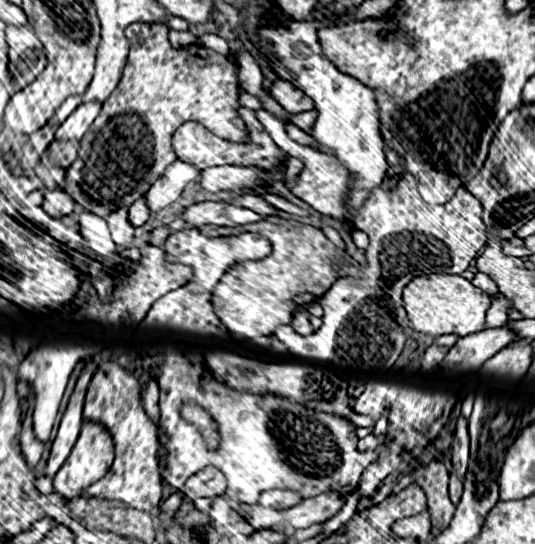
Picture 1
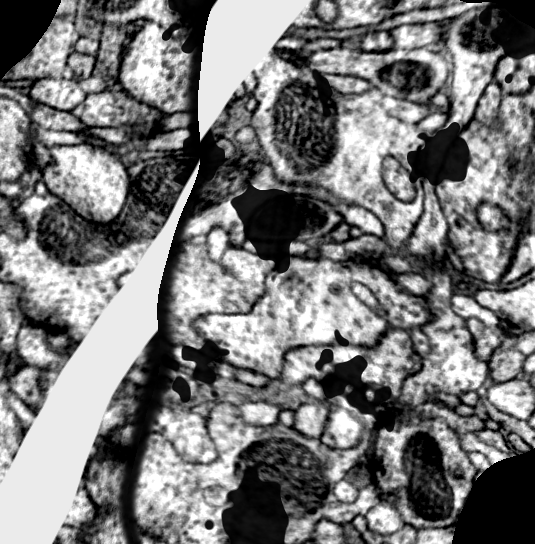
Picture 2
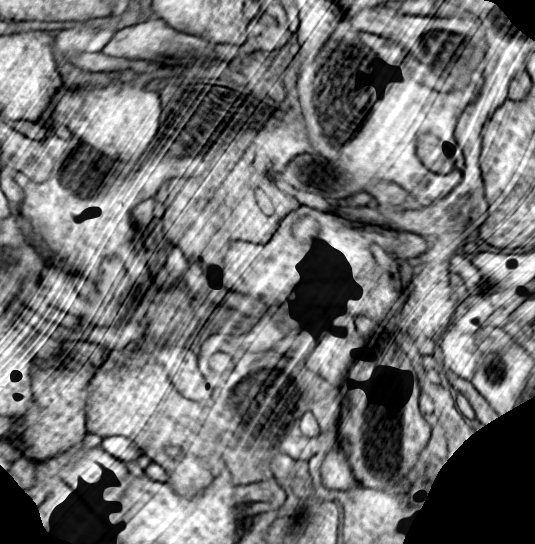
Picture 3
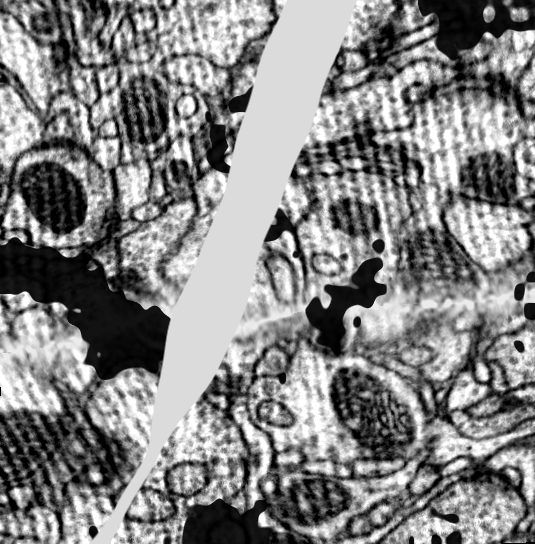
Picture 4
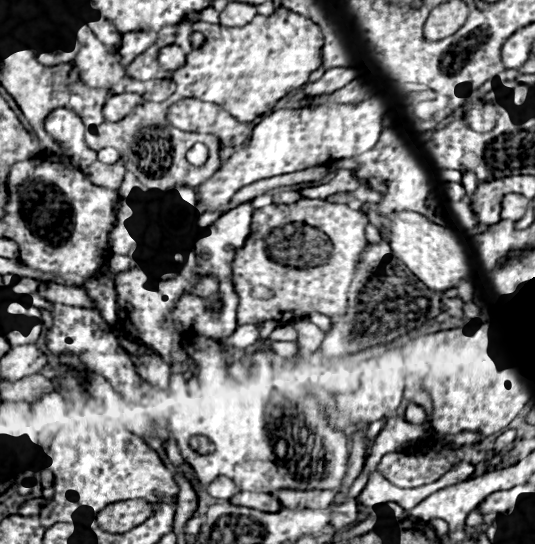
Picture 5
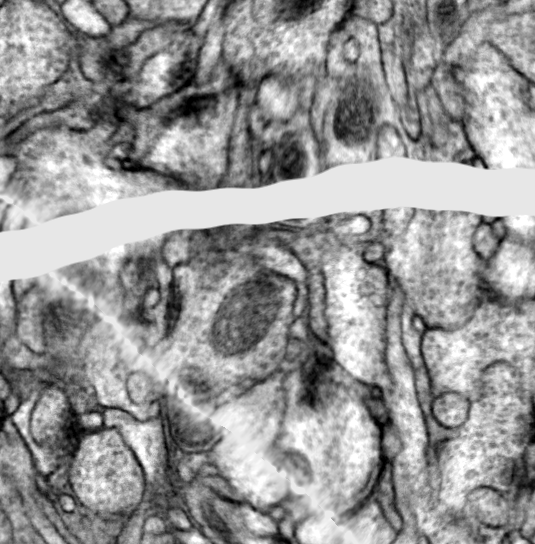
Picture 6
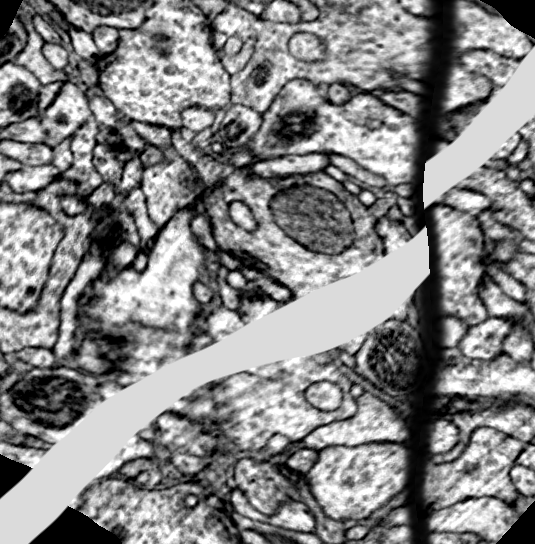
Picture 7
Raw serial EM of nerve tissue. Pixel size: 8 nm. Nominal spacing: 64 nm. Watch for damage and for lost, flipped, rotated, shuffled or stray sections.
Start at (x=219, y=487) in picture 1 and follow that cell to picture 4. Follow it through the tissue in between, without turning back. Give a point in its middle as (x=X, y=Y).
(x=322, y=468)

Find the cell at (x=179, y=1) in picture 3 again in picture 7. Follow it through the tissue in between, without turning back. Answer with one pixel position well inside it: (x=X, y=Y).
(x=355, y=482)

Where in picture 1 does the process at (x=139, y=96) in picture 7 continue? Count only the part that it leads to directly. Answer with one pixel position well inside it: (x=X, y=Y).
(x=29, y=269)

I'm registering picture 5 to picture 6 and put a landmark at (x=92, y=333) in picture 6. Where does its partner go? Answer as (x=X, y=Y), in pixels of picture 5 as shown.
(x=319, y=427)

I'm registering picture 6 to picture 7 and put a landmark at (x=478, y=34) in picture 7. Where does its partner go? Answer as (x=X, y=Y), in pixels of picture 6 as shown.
(x=522, y=362)

